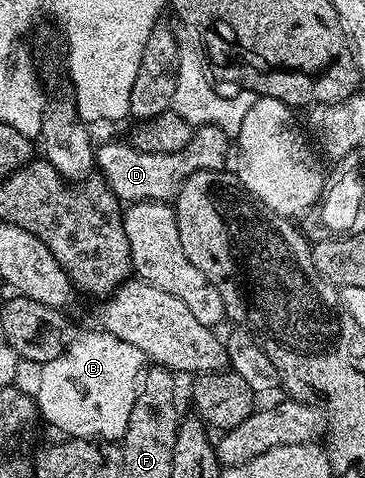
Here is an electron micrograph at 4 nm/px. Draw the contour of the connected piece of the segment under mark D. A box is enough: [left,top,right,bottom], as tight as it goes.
[95,125,231,203]

